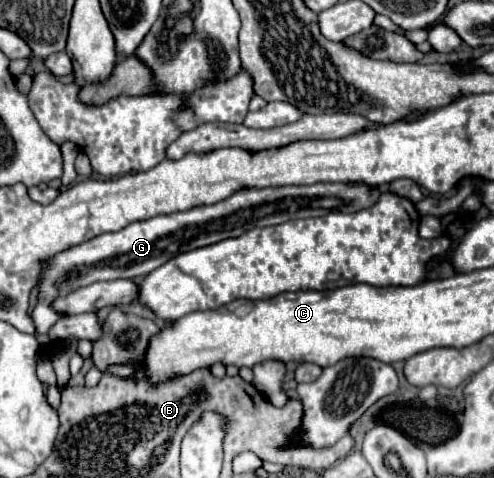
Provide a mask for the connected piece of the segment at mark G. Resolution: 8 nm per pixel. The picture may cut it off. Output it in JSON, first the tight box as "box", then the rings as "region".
{"box":[32,182,380,334],"region":[[[318,182],[312,186],[282,186],[282,188],[244,188],[240,192],[236,192],[232,198],[212,204],[212,206],[196,206],[192,210],[186,212],[174,212],[174,214],[164,214],[164,216],[152,216],[148,220],[138,220],[128,224],[126,228],[118,230],[118,232],[104,232],[88,242],[82,242],[78,246],[70,246],[62,252],[58,252],[56,256],[48,258],[42,262],[42,272],[38,278],[38,304],[32,310],[32,320],[36,326],[38,334],[46,334],[48,328],[60,320],[62,314],[58,314],[52,308],[52,302],[60,296],[68,296],[70,292],[94,284],[94,282],[106,282],[106,280],[118,280],[118,278],[140,278],[150,274],[152,270],[156,270],[158,266],[162,266],[164,262],[168,262],[170,258],[200,248],[200,246],[208,246],[226,238],[236,238],[256,226],[274,226],[274,224],[282,224],[286,220],[294,220],[294,218],[312,218],[312,216],[326,216],[328,212],[360,212],[366,208],[372,208],[378,200],[380,200],[380,190],[376,186],[368,186],[368,184],[358,184],[358,182],[340,182],[340,184],[328,184],[328,182]]]}

